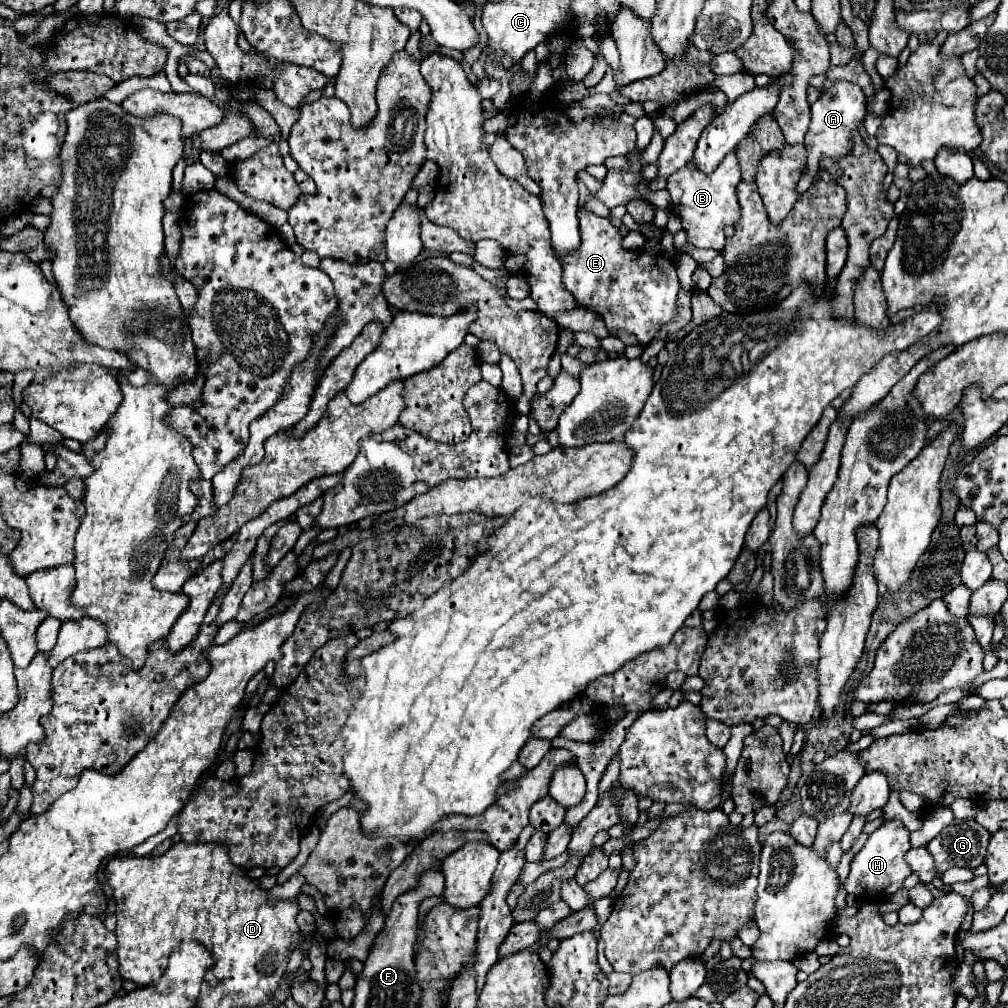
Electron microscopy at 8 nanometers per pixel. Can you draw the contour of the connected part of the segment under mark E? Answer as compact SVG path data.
M586 208L578 210L578 220L582 244L574 254L562 260L564 286L578 304L588 304L586 308L596 310L604 318L612 336L618 334L618 330L630 334L658 334L660 328L678 314L676 302L682 286L674 262L662 254L652 256L644 248L636 252L624 250L618 228L614 228L608 218L600 218Z

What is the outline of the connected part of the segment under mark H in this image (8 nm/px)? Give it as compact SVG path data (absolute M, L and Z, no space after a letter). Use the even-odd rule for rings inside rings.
M886 820L876 832L870 834L864 848L854 856L850 864L850 874L844 882L844 890L856 898L876 898L886 900L896 890L904 886L904 880L912 874L906 864L906 852L910 850L910 832L900 820Z

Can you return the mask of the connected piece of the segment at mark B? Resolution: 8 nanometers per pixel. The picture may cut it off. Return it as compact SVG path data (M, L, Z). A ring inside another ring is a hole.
M730 152L722 164L708 176L696 174L694 162L688 162L684 170L678 170L668 178L668 192L672 196L672 210L682 218L682 226L688 234L688 240L696 248L714 248L722 250L726 244L724 227L736 224L741 218L740 204L736 198L736 186L740 184L740 168L736 154Z

